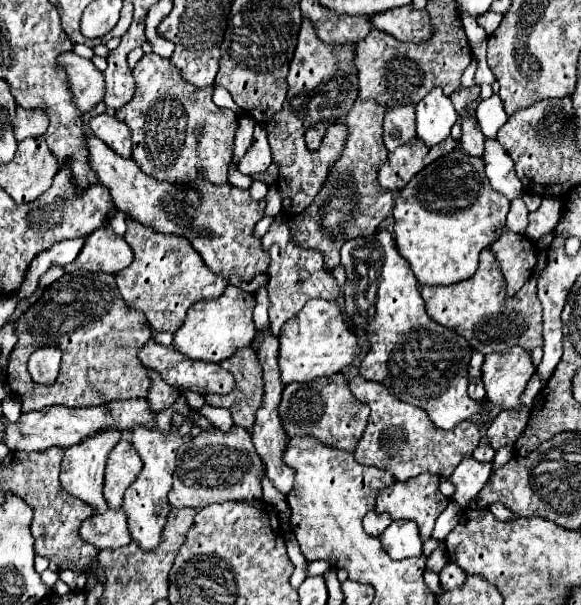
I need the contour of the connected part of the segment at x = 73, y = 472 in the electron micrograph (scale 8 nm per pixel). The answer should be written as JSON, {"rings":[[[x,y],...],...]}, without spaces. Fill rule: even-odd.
{"rings":[[[107,429],[105,433],[97,433],[97,437],[91,437],[89,441],[81,441],[65,449],[65,457],[61,463],[61,475],[59,475],[61,487],[71,497],[77,497],[83,503],[87,503],[95,513],[107,511],[107,503],[103,497],[103,473],[105,473],[109,451],[117,445],[119,439],[121,439],[121,433],[117,433],[117,429]]]}

